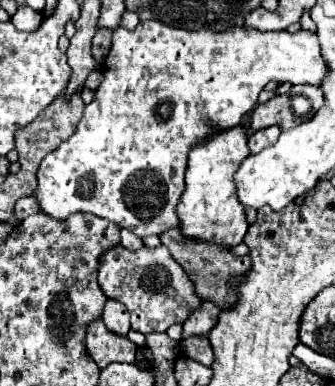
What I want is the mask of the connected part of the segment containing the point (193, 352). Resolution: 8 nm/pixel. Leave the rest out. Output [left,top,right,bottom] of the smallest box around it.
[180,337,214,365]

